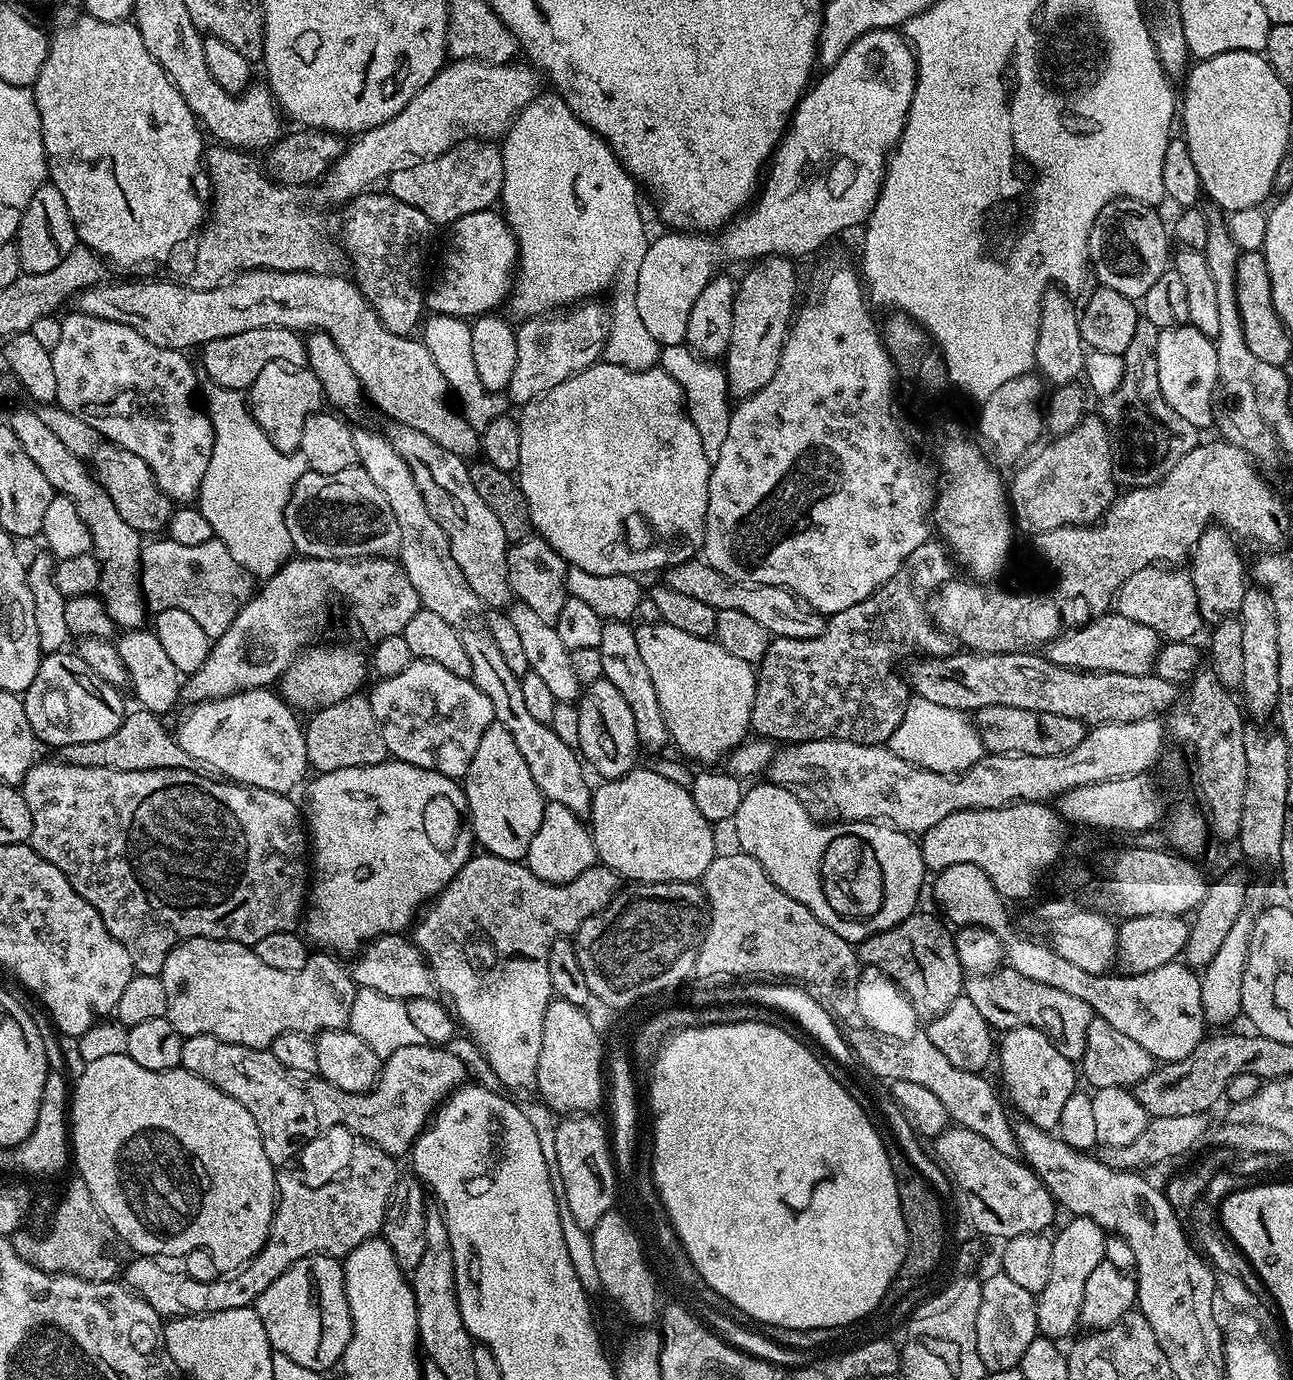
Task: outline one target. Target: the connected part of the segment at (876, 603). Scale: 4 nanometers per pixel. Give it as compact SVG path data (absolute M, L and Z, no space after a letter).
M930 538L922 546L918 546L918 550L914 550L914 554L910 554L906 558L906 562L902 562L902 566L893 576L878 590L874 590L874 594L870 594L870 598L866 598L854 606L846 606L846 610L836 612L833 616L827 617L822 634L818 634L814 638L775 637L769 643L766 654L758 665L756 693L754 694L754 706L752 707L751 731L757 737L773 742L784 740L780 742L787 742L788 744L801 744L807 740L849 740L855 744L887 745L888 740L894 734L894 730L898 730L910 699L909 685L901 673L900 676L896 673L896 663L903 656L912 656L915 652L922 652L918 654L927 654L929 657L942 656L946 652L946 648L943 648L945 637L941 635L931 619L926 618L926 609L929 607L930 597L933 595L934 590L939 588L941 584L947 584L949 580L953 579L952 564L954 565L954 560L950 555L949 549L939 539Z

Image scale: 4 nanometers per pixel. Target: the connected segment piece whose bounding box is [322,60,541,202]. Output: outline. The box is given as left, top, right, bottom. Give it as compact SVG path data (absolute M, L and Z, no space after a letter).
M481 60L445 63L440 73L390 122L361 132L353 144L351 141L342 158L322 177L325 198L351 202L379 185L376 183L380 179L383 181L398 170L410 170L427 160L436 160L461 140L483 138L492 142L503 137L516 115L541 91L541 77L527 63L520 63L487 64Z

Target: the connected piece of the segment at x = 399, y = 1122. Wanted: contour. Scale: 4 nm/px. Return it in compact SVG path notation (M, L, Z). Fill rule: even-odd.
M190 1036L182 1046L180 1067L210 1082L218 1090L230 1094L234 1102L242 1102L246 1110L250 1110L254 1122L258 1122L258 1134L262 1134L262 1146L266 1146L266 1158L270 1158L273 1166L284 1166L297 1159L298 1153L308 1141L322 1136L331 1128L348 1128L355 1136L370 1141L384 1153L393 1158L407 1157L420 1133L429 1127L437 1108L469 1079L468 1068L464 1060L447 1047L422 1044L399 1047L394 1054L382 1060L380 1076L376 1084L368 1092L347 1092L338 1090L330 1082L321 1080L319 1075L297 1075L291 1072L270 1050L238 1046L230 1042L222 1042L213 1036Z

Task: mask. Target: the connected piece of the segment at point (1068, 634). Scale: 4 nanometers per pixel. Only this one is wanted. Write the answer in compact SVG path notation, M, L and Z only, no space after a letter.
M1105 614L1082 628L1065 630L1047 645L1046 655L1050 662L1063 668L1147 676L1153 671L1161 647L1162 637L1150 630L1150 626L1142 626L1142 622L1130 622L1130 618L1119 614Z

